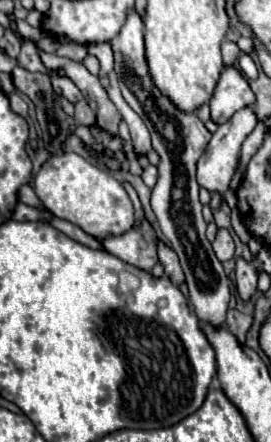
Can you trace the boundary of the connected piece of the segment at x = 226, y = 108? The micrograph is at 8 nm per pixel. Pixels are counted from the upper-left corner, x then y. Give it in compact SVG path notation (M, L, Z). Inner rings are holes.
M225 67L221 73L221 79L217 83L217 89L209 101L211 107L211 119L215 123L225 123L231 119L231 115L247 105L255 103L255 95L247 83L247 79L237 71L235 67Z

